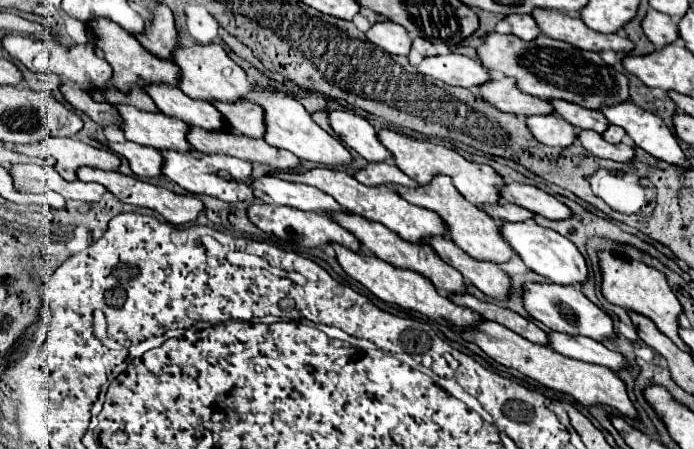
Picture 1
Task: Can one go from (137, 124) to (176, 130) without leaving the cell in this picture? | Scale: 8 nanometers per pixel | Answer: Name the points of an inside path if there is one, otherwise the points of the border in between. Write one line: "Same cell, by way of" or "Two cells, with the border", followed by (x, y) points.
Same cell, by way of (156, 124)

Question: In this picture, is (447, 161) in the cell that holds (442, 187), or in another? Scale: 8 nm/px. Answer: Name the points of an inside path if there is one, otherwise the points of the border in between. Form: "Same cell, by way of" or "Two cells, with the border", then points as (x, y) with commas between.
Two cells, with the border (419, 186), (431, 185), (434, 177), (447, 175), (452, 179), (454, 187), (461, 193), (461, 196), (464, 196), (465, 200), (468, 200), (477, 207)

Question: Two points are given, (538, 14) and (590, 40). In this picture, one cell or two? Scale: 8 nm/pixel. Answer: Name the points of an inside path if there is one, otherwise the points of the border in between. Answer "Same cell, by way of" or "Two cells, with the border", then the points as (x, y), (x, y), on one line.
Same cell, by way of (576, 34)

